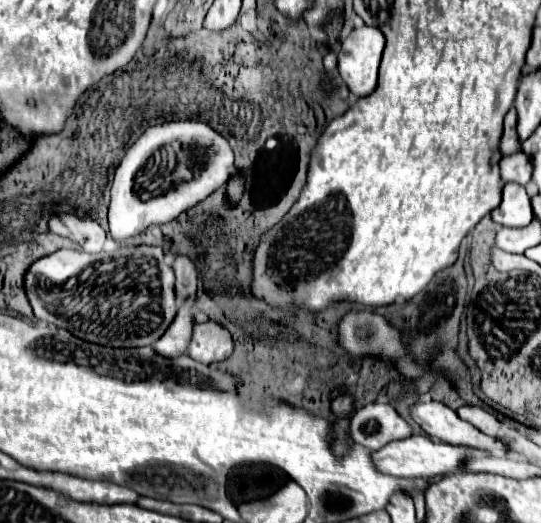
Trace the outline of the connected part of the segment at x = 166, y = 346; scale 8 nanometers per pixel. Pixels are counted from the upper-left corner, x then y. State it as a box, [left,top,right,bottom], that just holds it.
[152,295,196,359]

